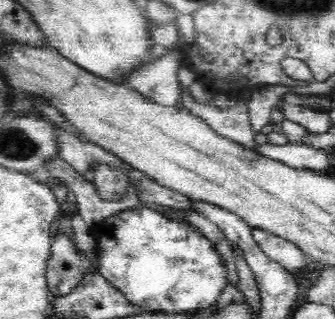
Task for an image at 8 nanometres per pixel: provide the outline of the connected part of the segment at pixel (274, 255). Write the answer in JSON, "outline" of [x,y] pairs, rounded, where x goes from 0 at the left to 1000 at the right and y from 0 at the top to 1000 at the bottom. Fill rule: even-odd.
{"outline":[[[755,715],[755,746],[794,803],[827,818],[863,853],[878,856],[913,834],[919,803],[872,752],[848,749],[776,715]]]}

